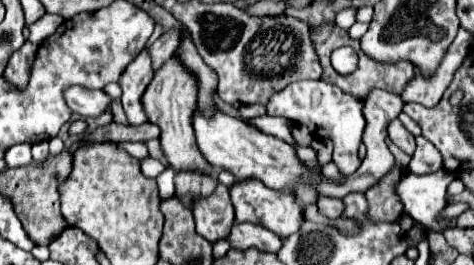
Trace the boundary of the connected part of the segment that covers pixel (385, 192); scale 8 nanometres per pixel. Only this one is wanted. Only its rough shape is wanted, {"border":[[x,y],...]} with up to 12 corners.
{"border":[[401,167],[365,193],[369,221],[391,223],[403,213],[395,193]]}

